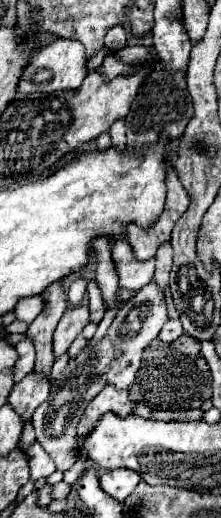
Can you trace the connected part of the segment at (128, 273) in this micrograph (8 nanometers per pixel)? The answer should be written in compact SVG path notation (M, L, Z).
M120 239L112 245L112 261L118 273L118 285L122 289L140 291L140 287L148 285L154 275L154 259L138 261L132 255L132 249L126 239Z

